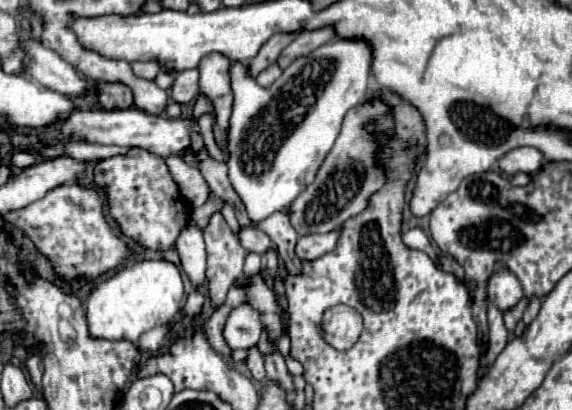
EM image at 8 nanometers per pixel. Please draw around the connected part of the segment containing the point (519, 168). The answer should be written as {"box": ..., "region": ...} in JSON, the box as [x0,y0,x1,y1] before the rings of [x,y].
{"box":[499,149,543,175],"region":[[[513,149],[513,153],[505,153],[505,157],[501,157],[499,167],[507,175],[535,173],[541,167],[541,161],[543,157],[537,149]]]}

